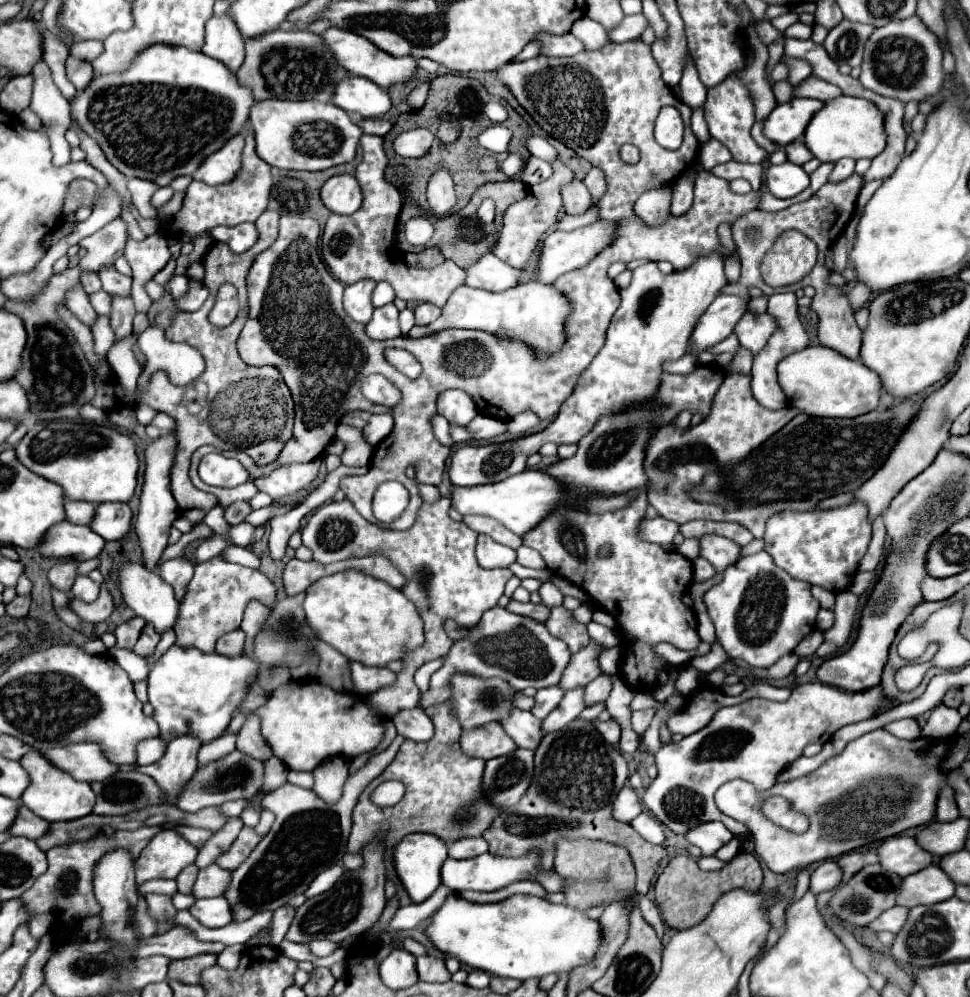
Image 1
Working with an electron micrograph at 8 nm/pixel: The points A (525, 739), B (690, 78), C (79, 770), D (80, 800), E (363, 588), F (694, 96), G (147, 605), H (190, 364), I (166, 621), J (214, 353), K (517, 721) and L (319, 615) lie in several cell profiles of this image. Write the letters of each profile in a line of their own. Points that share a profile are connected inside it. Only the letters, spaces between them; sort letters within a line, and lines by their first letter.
A K
B F
C
D
E L
G I
H
J

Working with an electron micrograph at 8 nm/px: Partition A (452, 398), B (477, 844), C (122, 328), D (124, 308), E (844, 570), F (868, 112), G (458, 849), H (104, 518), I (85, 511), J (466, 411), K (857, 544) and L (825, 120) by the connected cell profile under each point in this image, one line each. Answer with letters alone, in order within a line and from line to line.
A J
B G
C D
E K
F L
H
I

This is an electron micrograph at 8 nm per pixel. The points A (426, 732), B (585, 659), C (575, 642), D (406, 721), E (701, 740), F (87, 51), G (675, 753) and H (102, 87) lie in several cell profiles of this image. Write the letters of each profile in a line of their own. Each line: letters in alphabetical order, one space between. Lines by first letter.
A D
B
C
E G
F
H

